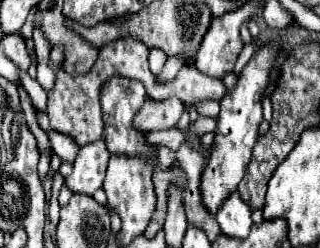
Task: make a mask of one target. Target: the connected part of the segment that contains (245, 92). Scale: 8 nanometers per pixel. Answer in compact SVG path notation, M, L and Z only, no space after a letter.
M273 41L269 45L263 45L263 47L257 47L257 53L255 57L249 61L249 65L243 69L235 89L231 93L227 93L219 105L221 105L221 111L219 111L219 117L217 117L217 129L215 129L215 139L213 139L213 145L211 145L211 151L209 151L209 159L205 163L205 169L201 173L201 201L203 201L203 207L215 215L225 197L229 197L233 191L237 191L237 185L239 181L243 179L243 173L245 173L245 167L251 159L251 149L257 141L257 127L263 119L263 113L261 113L261 99L263 99L263 93L269 85L269 71L271 71L271 63L275 61L277 57L277 47L275 43L279 41Z

